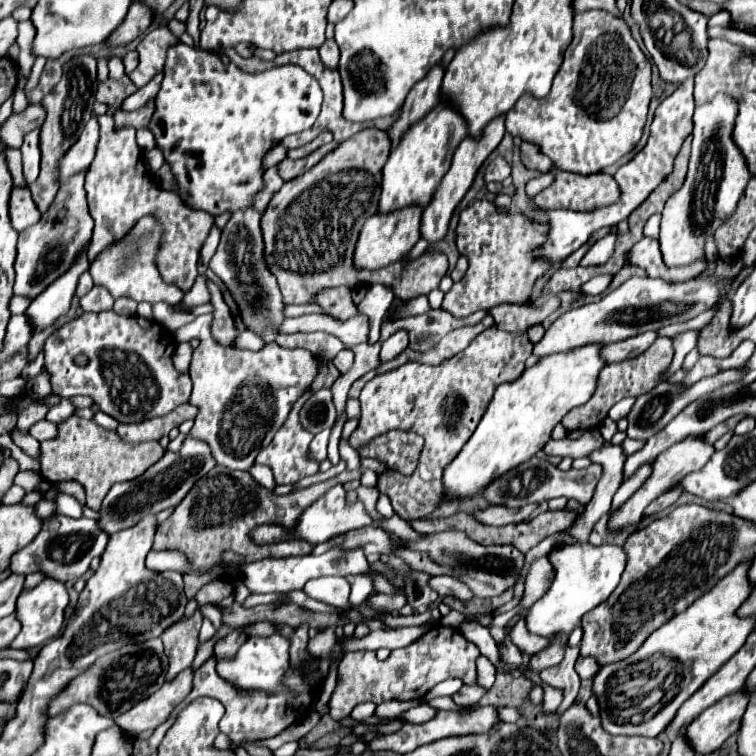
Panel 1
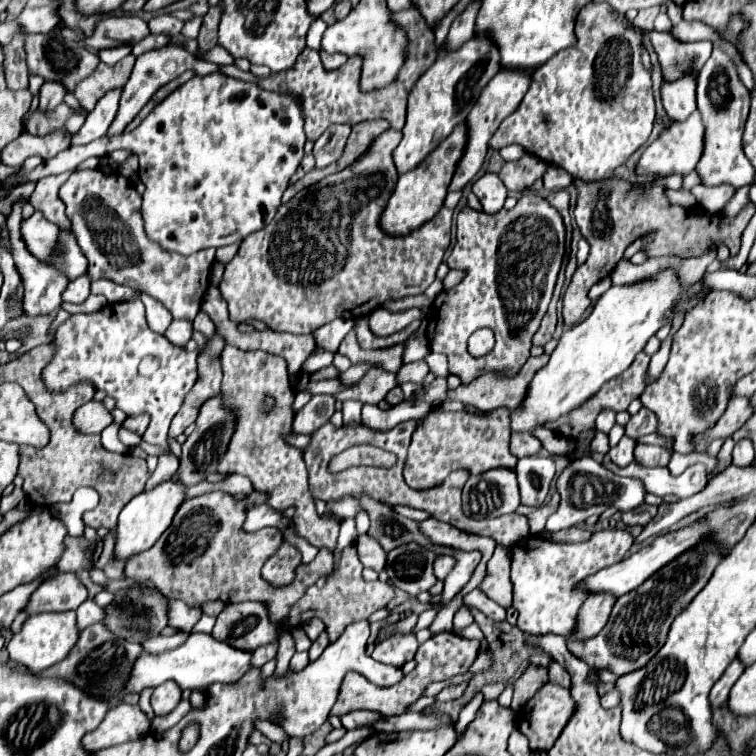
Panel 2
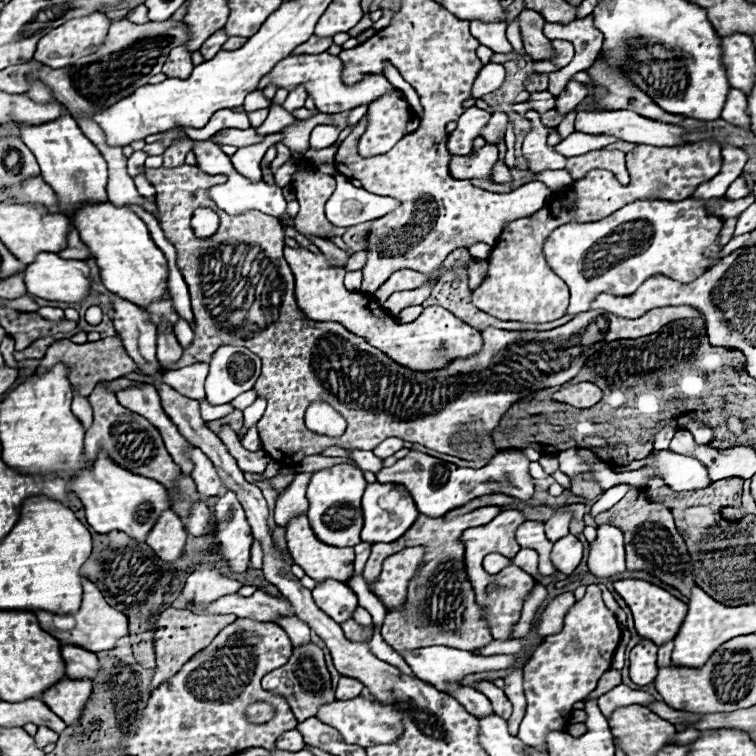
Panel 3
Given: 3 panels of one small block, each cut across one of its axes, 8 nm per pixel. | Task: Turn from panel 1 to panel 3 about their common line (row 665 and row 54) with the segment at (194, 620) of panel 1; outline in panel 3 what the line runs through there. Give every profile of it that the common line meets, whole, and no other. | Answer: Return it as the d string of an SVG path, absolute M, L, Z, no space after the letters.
M176 46L174 50L170 50L168 60L166 60L162 72L168 78L188 78L190 76L190 70L194 68L190 56L192 54L186 50L186 46Z

